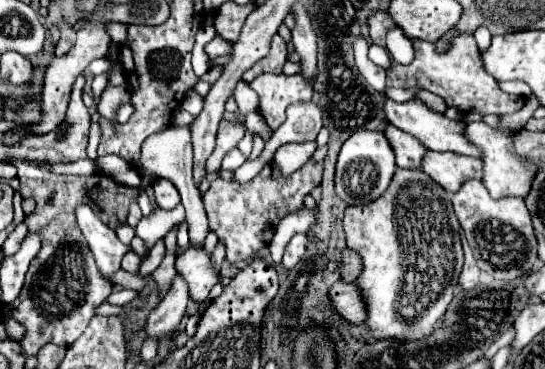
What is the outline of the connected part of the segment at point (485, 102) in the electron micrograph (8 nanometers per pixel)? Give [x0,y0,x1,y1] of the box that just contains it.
[387,32,523,114]

